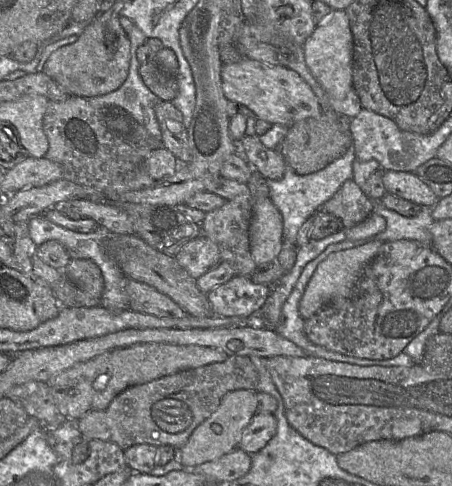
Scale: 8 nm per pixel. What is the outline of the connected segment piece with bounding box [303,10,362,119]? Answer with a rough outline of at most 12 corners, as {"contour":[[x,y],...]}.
{"contour":[[333,10],[305,41],[306,65],[330,107],[362,109],[352,80],[353,37]]}

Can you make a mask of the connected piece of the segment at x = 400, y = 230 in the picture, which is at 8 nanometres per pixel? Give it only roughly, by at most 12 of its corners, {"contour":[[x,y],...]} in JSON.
{"contour":[[373,201],[386,228],[369,239],[408,239],[432,246],[431,207],[405,217]]}

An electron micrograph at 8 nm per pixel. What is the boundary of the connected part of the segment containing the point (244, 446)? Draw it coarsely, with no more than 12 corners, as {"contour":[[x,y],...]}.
{"contour":[[256,413],[237,448],[254,455],[277,430],[271,413]]}

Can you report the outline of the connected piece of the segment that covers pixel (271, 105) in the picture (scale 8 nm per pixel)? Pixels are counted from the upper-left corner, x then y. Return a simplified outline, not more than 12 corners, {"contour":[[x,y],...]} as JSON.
{"contour":[[242,57],[222,65],[228,101],[290,127],[322,114],[297,72]]}

